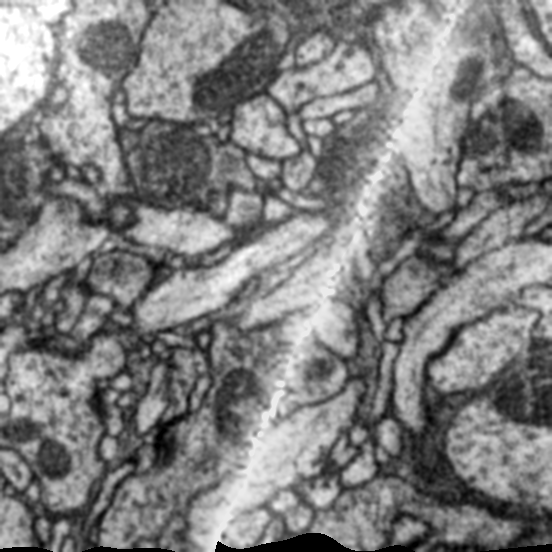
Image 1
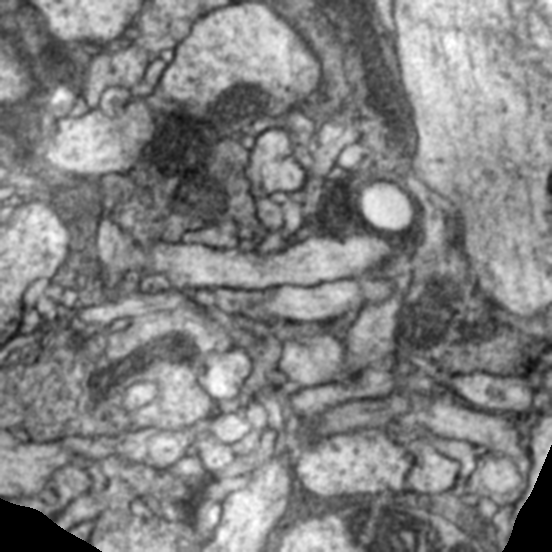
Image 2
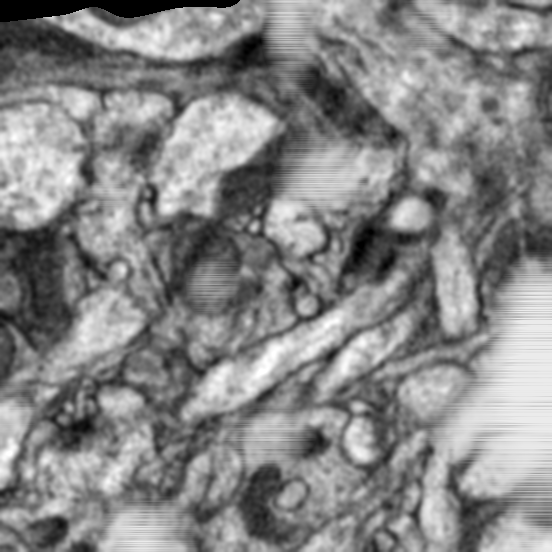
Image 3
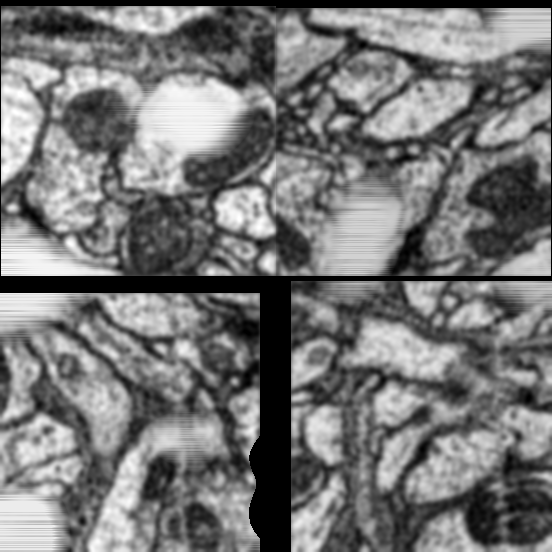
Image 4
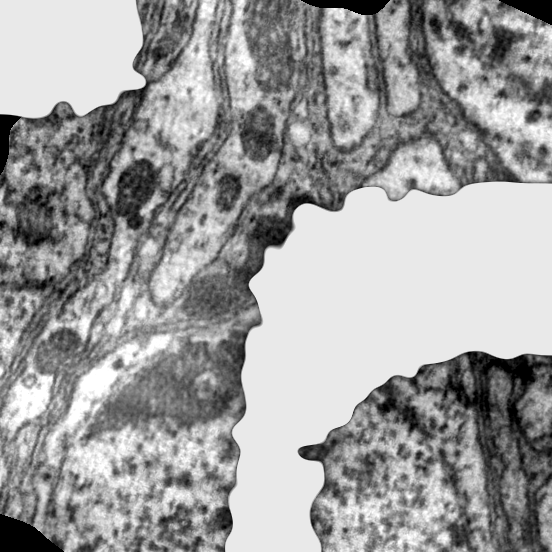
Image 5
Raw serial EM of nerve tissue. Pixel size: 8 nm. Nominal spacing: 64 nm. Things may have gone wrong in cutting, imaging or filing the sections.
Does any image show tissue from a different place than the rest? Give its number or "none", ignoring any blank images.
5

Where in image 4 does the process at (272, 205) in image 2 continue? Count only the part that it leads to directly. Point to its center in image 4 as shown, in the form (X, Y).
(247, 251)

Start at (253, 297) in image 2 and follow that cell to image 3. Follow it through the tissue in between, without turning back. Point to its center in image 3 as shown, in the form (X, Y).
(306, 375)

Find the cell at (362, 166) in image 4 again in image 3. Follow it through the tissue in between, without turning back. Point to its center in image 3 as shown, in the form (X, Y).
(89, 506)

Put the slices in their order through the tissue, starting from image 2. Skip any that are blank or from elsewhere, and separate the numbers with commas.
2, 3, 1, 4

